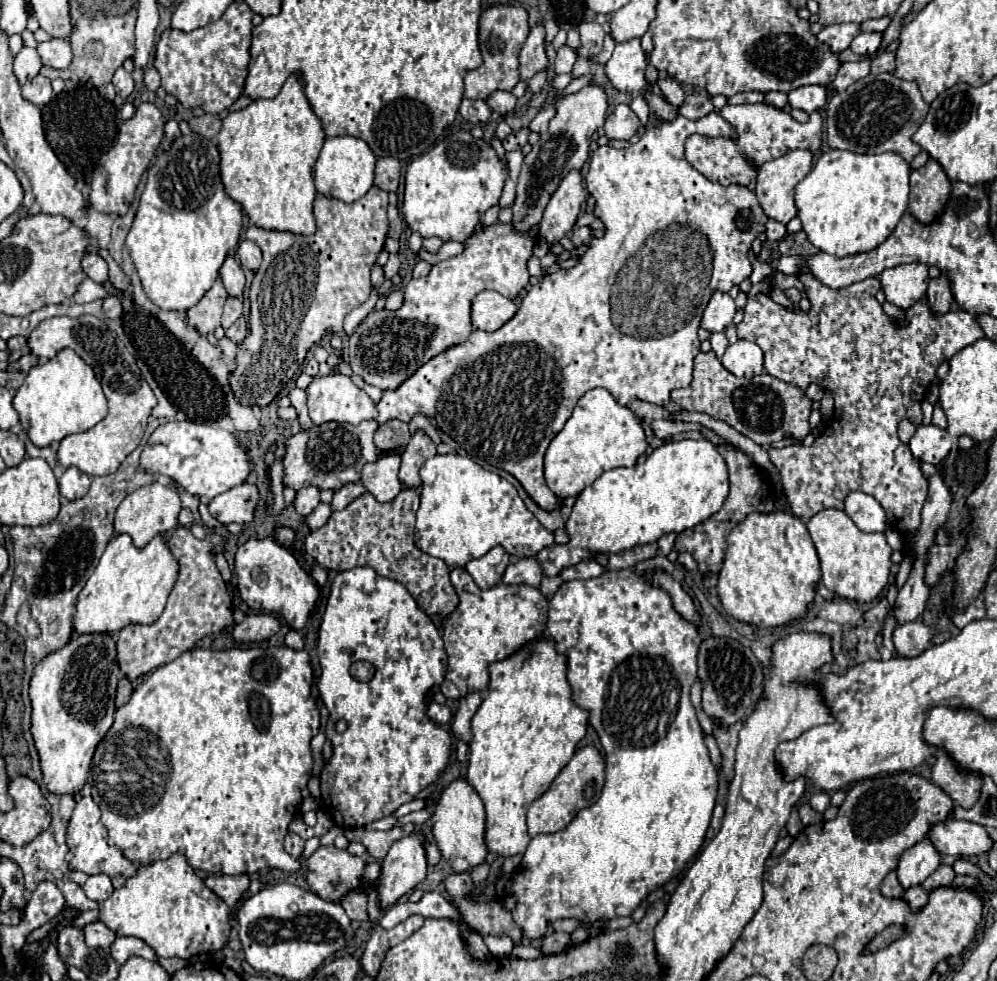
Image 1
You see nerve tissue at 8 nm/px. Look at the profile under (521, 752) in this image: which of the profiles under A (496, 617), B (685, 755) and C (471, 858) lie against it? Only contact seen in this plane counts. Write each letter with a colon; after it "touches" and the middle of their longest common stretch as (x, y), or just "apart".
A: touches (505, 658)
B: touches (566, 678)
C: touches (484, 811)

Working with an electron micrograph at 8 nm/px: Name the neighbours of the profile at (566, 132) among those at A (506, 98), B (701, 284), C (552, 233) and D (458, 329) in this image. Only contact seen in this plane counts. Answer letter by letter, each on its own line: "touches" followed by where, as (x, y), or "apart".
A: apart
B: touches (588, 160)
C: touches (555, 191)
D: touches (521, 233)

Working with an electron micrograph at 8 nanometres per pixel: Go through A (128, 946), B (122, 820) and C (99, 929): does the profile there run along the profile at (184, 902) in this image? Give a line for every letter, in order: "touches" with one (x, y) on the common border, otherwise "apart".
A: touches (142, 940)
B: touches (169, 857)
C: touches (108, 927)

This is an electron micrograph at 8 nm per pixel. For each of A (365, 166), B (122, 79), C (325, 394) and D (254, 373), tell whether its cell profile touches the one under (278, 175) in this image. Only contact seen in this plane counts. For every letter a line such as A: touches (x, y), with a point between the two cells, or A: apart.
A: touches (314, 166)
B: apart
C: apart
D: touches (291, 232)

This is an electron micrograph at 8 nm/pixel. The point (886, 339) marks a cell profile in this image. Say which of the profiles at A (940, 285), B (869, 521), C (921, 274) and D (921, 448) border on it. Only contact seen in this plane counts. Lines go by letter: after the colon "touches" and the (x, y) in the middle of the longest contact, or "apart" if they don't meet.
A: touches (931, 308)
B: touches (873, 497)
C: touches (915, 302)
D: touches (912, 453)

